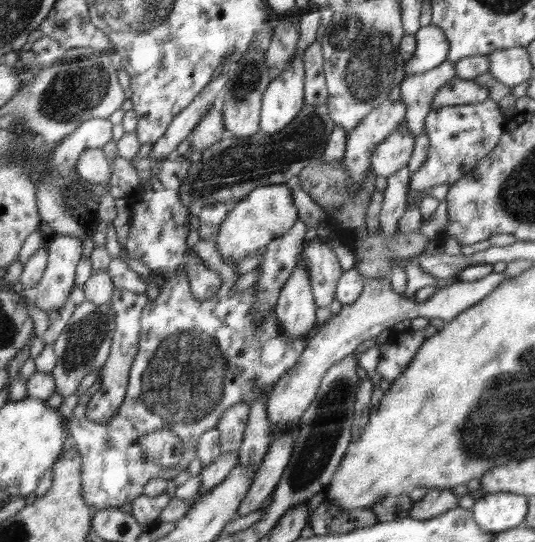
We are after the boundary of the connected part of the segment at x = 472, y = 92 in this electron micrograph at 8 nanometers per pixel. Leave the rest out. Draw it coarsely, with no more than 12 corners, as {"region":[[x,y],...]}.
{"region":[[451,78],[439,88],[431,110],[478,103],[489,98],[487,87]]}

